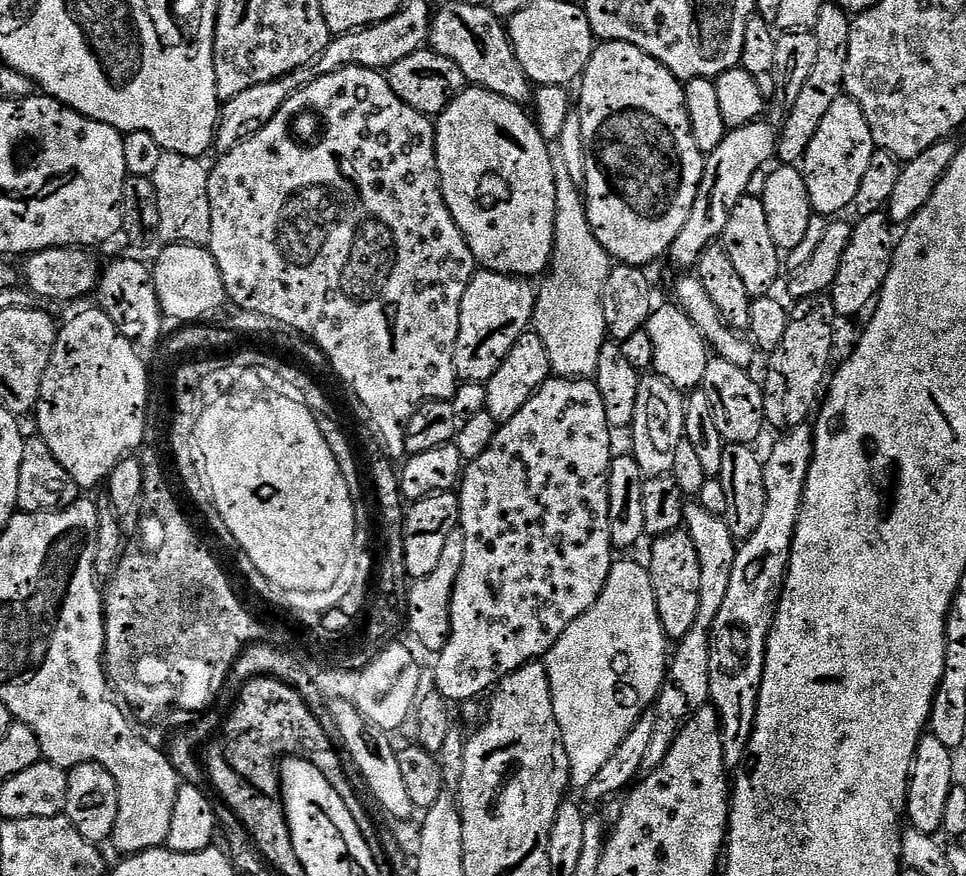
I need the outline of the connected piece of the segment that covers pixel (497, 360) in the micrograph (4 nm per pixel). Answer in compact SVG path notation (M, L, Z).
M487 270L477 271L470 286L466 286L466 295L462 297L462 314L458 318L458 342L454 346L454 366L456 375L461 381L469 384L484 384L502 366L506 354L514 350L514 342L522 338L524 332L529 331L536 315L535 287L531 288L529 281L524 278L503 276L497 272Z

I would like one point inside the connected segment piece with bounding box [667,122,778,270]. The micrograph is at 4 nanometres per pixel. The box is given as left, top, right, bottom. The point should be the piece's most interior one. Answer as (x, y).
(727, 171)

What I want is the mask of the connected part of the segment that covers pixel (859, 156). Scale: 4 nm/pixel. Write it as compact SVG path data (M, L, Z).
M846 94L840 95L838 102L830 106L826 118L822 118L822 126L818 126L818 134L814 134L814 142L810 142L810 150L806 150L802 161L806 190L817 217L836 218L839 212L847 208L849 211L855 205L858 185L866 175L870 158L877 151L866 114L862 114L862 106Z

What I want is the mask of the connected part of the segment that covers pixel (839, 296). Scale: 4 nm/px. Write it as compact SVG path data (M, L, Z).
M884 212L861 216L855 221L850 246L846 246L846 254L842 254L842 266L838 266L838 278L834 278L830 289L837 317L856 316L864 311L867 313L873 307L890 274L894 251L892 231L894 231L893 225Z

